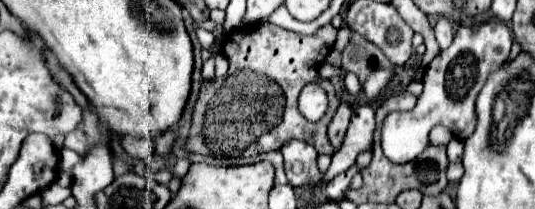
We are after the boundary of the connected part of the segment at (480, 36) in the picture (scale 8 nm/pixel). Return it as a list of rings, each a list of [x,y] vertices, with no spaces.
[[[486,23],[478,31],[460,27],[448,49],[440,51],[424,71],[424,91],[412,111],[390,113],[382,127],[382,149],[392,163],[416,159],[428,145],[428,133],[434,125],[448,127],[458,139],[468,139],[476,127],[474,101],[484,87],[488,73],[496,71],[508,57],[512,33],[504,23]]]

